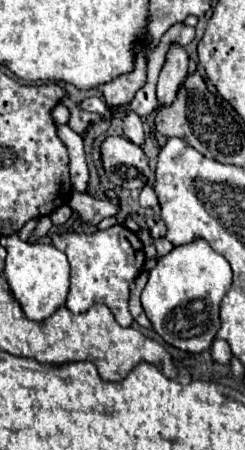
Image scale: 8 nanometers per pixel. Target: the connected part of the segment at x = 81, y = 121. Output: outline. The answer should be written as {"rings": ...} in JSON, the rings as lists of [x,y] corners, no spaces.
{"rings":[[[62,98],[60,102],[64,102],[64,104],[68,106],[68,110],[70,110],[70,120],[68,120],[68,126],[70,126],[76,134],[80,134],[80,136],[84,136],[84,130],[86,130],[86,126],[88,126],[88,122],[90,122],[90,120],[103,120],[102,115],[92,112],[84,112],[84,110],[76,108],[76,106],[70,102],[70,98]]]}

